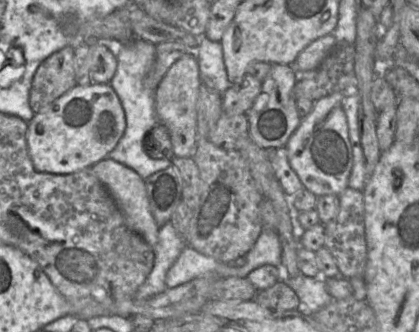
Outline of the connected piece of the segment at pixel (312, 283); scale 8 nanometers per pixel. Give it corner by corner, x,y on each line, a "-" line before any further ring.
281,273
280,281
286,283
297,294
300,305
296,310
305,316
313,316
333,299
322,276
308,277
299,273
295,277
290,277
287,273

